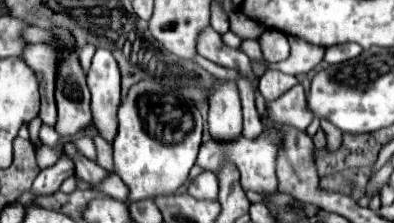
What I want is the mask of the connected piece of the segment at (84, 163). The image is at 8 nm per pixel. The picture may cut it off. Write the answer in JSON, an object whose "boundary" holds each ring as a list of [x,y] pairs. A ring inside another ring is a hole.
{"boundary":[[[66,141],[66,143],[64,143],[64,153],[74,161],[74,165],[76,165],[76,175],[78,175],[80,179],[84,179],[86,183],[96,185],[96,183],[100,183],[100,181],[108,175],[108,171],[104,171],[102,167],[98,167],[94,161],[86,159],[86,157],[72,145],[72,141]]]}

